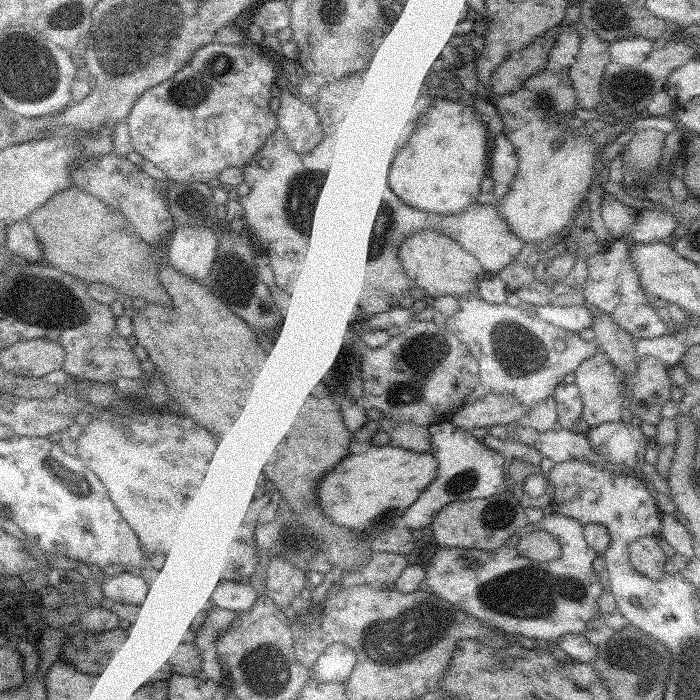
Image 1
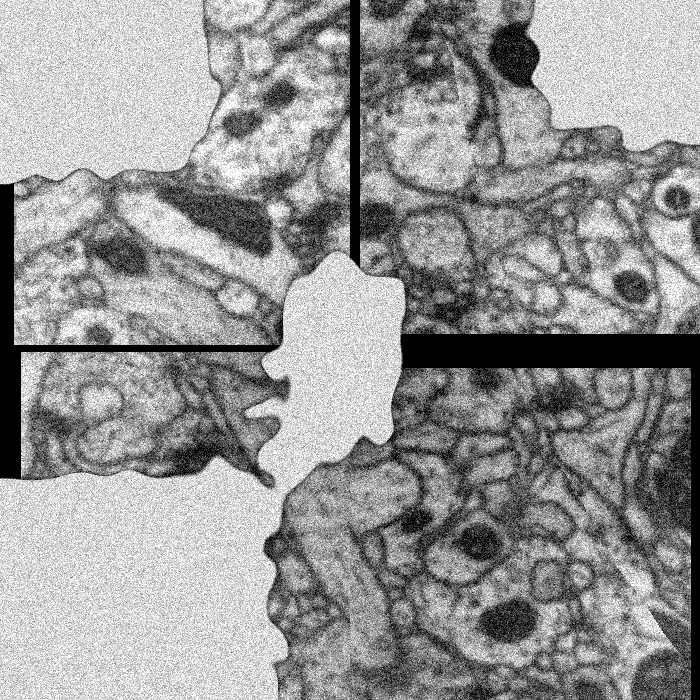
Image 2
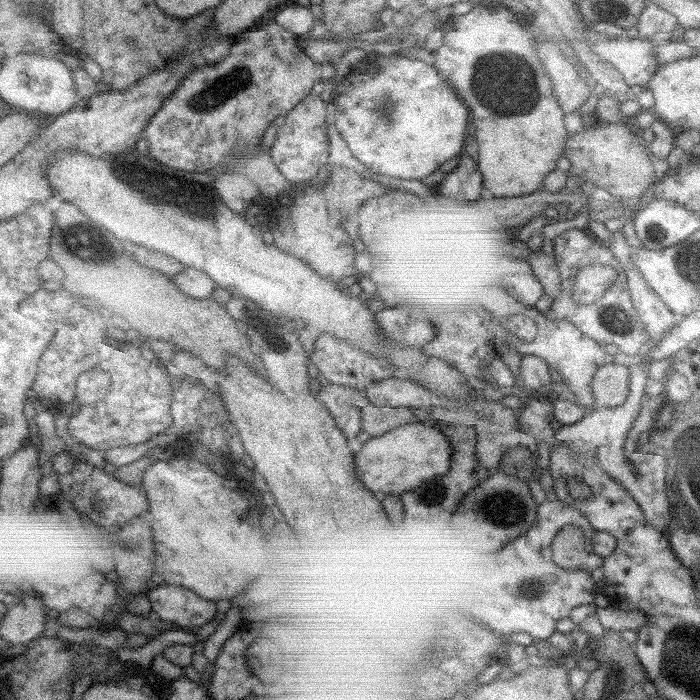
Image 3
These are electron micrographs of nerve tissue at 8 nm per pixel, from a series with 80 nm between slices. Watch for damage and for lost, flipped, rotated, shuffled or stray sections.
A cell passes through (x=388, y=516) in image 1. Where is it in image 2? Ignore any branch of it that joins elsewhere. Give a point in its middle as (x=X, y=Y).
(x=364, y=499)

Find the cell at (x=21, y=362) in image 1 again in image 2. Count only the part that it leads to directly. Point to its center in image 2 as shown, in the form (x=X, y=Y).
(x=101, y=402)

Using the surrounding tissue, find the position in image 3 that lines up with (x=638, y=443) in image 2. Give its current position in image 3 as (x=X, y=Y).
(x=635, y=439)

